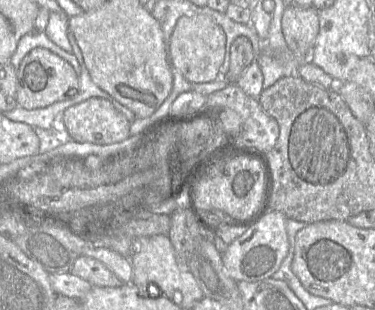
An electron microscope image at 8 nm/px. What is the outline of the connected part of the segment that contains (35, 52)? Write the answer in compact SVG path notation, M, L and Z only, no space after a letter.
M36 47L22 60L17 69L17 106L33 110L74 97L79 90L79 76L65 59L52 51Z

